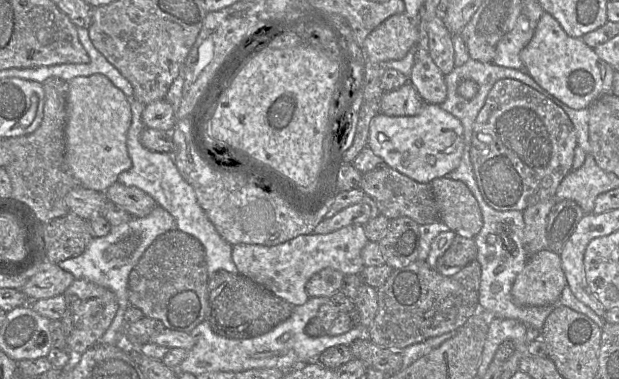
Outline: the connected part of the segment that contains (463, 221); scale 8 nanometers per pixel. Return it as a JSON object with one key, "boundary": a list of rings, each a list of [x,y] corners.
{"boundary":[[[448,177],[430,182],[440,220],[459,235],[474,238],[483,226],[478,202],[467,185]]]}

